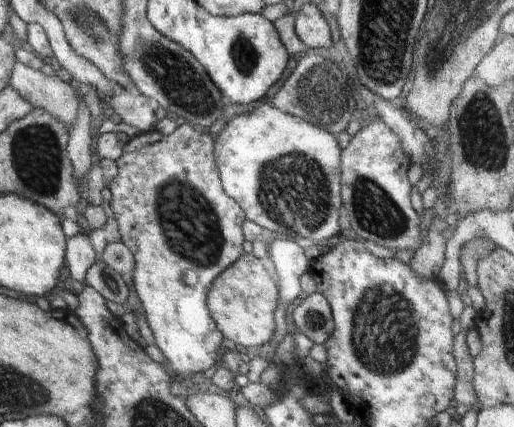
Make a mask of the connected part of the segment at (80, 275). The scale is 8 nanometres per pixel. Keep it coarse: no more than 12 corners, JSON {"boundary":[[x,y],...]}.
{"boundary":[[79,232],[66,239],[65,265],[76,281],[96,263],[93,245]]}

